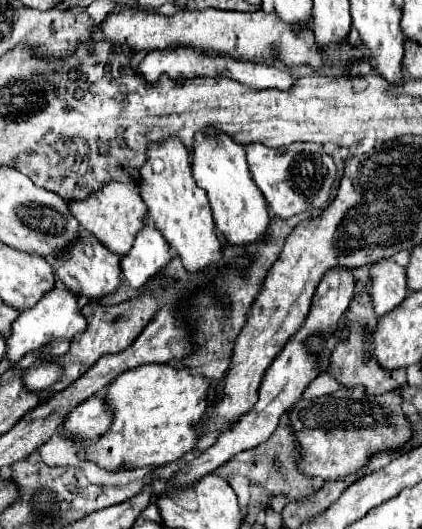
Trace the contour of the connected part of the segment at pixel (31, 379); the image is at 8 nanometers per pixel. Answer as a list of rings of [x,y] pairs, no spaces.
[[[43,361],[27,371],[23,383],[29,387],[29,391],[41,391],[47,389],[55,379],[59,379],[59,367],[53,361]]]

